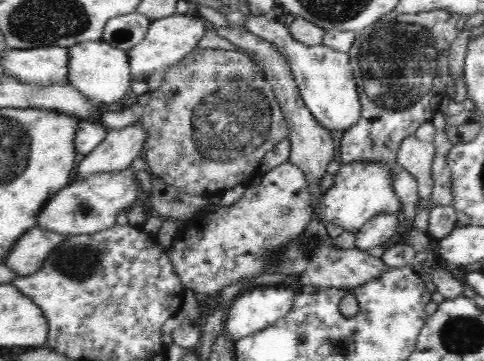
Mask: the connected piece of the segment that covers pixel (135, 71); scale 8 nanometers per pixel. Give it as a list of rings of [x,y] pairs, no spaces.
[[[187,13],[152,20],[145,39],[127,50],[130,53],[131,80],[134,78],[145,80],[152,71],[162,67],[168,68],[186,58],[195,50],[198,41],[208,29],[210,29],[210,25],[206,28],[206,24],[202,20],[196,20]]]

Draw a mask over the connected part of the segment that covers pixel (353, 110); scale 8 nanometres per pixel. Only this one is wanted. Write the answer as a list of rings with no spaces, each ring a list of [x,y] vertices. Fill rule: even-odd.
[[[224,7],[221,14],[231,22],[232,26],[241,26],[248,32],[263,37],[264,40],[274,41],[278,51],[286,57],[291,67],[304,104],[324,128],[329,131],[344,130],[360,120],[362,105],[359,101],[359,89],[348,52],[332,48],[330,45],[306,45],[296,40],[291,36],[287,19],[273,19],[272,16],[252,14],[245,16],[239,9],[230,7]]]

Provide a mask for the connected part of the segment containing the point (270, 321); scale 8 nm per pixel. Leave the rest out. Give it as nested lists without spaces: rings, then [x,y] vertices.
[[[284,288],[251,289],[236,296],[224,324],[235,341],[274,325],[286,316],[295,299],[294,290]]]

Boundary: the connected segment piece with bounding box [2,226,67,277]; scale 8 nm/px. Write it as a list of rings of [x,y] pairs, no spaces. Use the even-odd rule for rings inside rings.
[[[43,226],[33,227],[20,236],[11,254],[2,262],[16,272],[17,277],[26,276],[40,269],[51,252],[60,247],[66,238],[64,234],[44,229]]]

